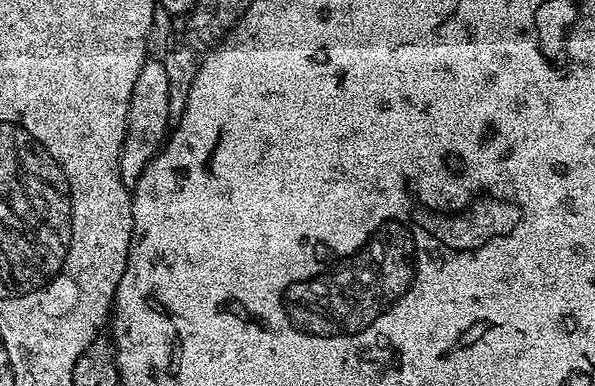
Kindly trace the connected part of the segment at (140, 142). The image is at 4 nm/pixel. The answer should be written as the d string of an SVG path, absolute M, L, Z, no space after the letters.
M145 60L142 71L138 71L138 83L134 83L134 95L130 99L128 112L128 130L120 148L118 171L122 175L122 183L134 187L146 171L146 167L155 159L157 153L164 148L165 140L170 132L170 79L166 75L163 60Z

